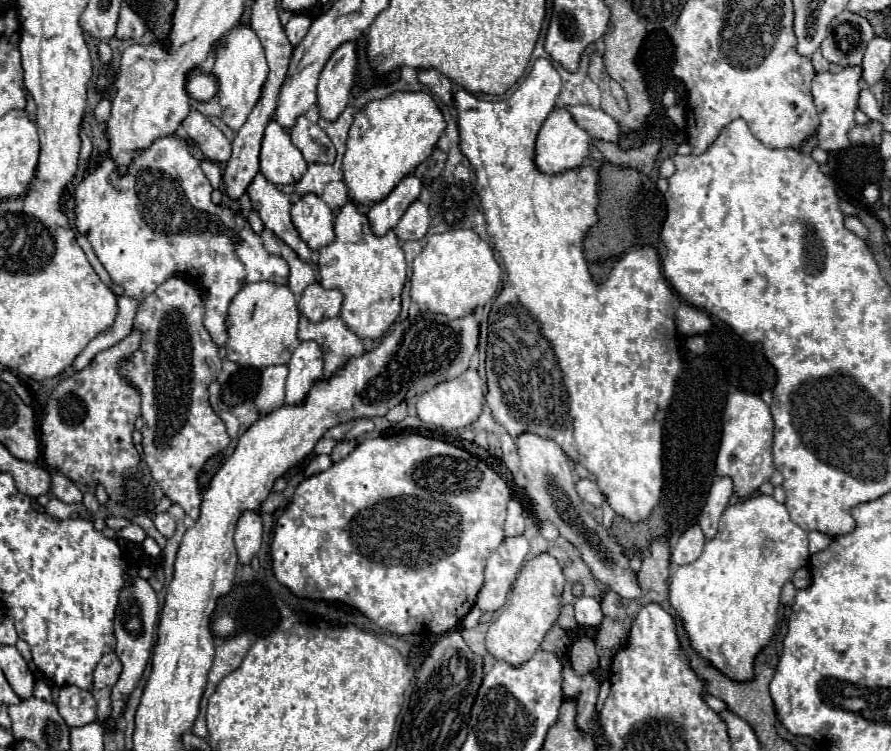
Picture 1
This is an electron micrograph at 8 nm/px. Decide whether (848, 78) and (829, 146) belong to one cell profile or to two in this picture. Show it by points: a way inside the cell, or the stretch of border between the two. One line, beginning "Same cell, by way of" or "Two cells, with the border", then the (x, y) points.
Same cell, by way of (835, 108), (836, 146)

